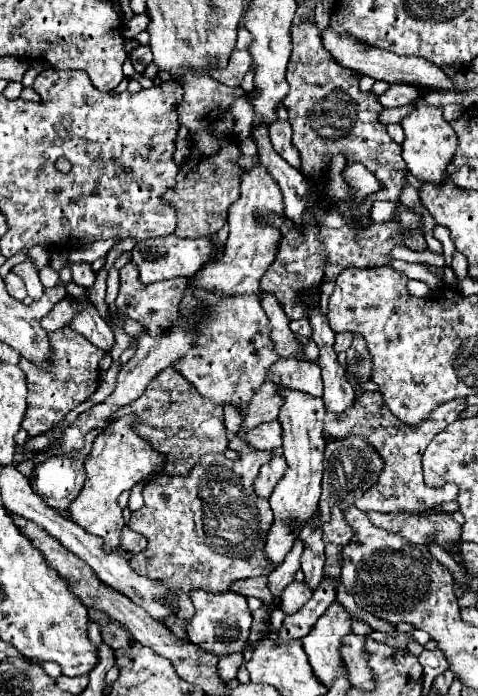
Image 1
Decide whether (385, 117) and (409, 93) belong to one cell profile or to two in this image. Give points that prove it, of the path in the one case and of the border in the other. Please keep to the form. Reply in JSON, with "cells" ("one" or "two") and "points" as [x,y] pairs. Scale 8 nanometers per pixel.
{"cells":"two","points":[[385,109],[404,107],[410,104],[414,104]]}

